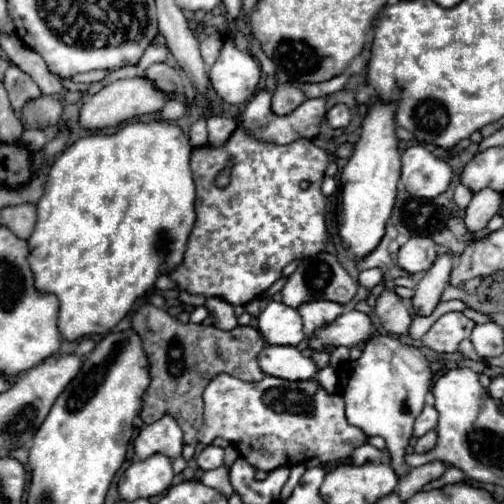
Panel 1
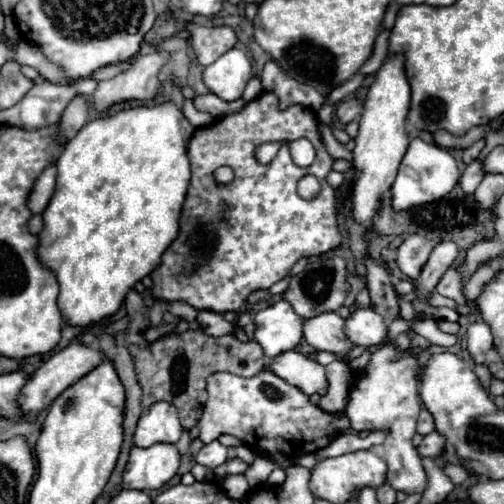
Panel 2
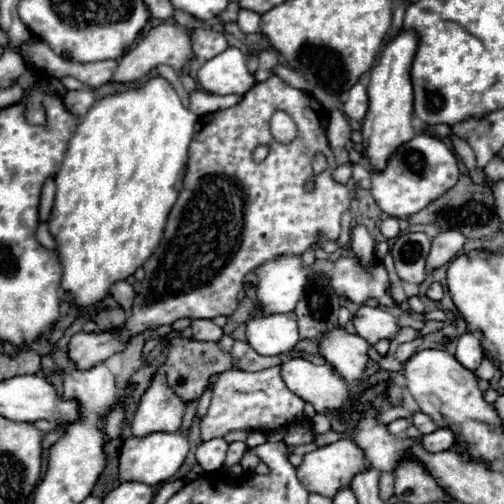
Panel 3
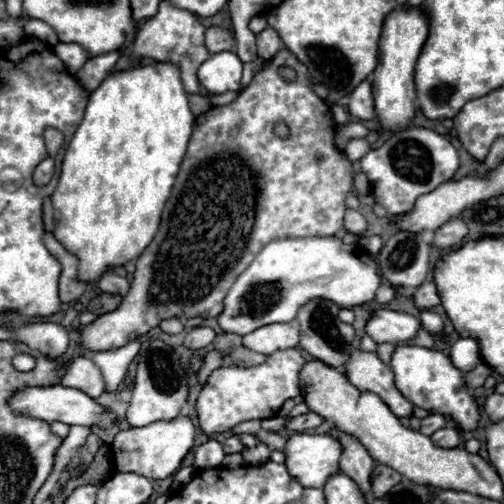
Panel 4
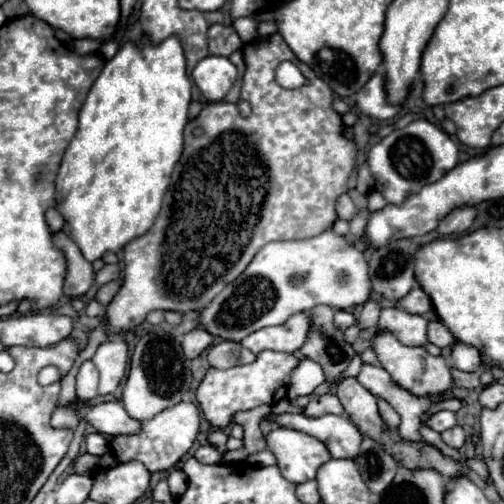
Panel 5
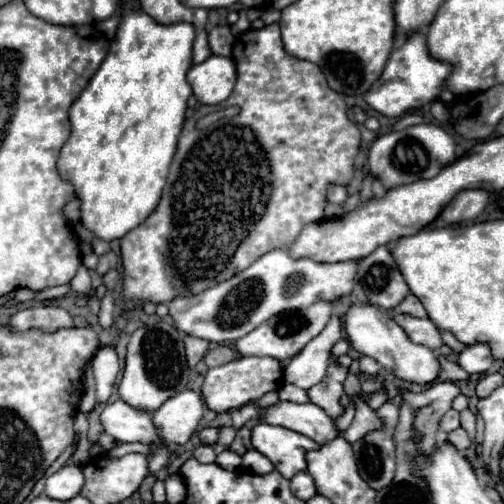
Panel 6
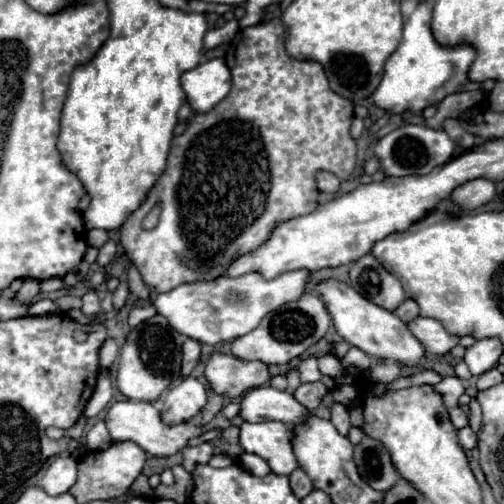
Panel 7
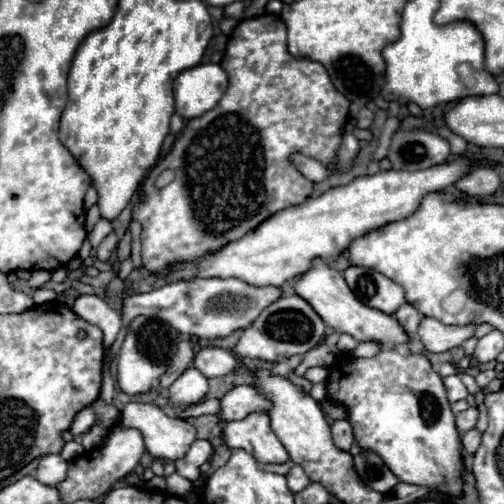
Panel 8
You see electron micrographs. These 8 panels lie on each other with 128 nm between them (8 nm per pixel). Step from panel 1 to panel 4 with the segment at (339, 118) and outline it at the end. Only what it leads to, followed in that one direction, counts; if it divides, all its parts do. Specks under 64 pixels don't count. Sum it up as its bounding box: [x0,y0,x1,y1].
[348,80,374,120]

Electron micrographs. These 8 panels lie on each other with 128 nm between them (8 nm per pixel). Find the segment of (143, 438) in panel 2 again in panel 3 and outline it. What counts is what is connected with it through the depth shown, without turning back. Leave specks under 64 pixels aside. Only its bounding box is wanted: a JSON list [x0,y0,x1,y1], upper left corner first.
[132,372,184,438]

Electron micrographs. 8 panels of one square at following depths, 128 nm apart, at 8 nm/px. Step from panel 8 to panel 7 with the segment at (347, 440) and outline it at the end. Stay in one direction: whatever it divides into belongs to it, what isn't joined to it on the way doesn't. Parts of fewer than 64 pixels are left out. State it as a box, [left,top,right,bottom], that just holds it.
[330,402,350,434]

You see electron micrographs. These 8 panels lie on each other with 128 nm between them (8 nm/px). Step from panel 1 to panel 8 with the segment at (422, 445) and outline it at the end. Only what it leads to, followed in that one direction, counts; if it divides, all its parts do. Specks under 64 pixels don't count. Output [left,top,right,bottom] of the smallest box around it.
[462,430,482,454]

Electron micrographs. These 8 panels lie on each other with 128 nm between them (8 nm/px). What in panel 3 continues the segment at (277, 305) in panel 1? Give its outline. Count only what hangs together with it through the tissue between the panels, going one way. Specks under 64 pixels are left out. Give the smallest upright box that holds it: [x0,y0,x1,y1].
[246,314,300,356]

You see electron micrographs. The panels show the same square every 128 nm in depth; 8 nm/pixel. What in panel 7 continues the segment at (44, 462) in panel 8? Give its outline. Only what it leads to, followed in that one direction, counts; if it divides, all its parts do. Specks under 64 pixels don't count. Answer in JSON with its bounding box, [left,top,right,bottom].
[40,456,78,496]

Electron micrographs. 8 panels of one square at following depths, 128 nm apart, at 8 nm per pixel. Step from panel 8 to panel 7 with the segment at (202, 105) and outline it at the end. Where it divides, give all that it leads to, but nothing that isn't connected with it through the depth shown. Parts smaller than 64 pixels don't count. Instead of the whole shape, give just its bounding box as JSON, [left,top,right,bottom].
[182,58,232,112]

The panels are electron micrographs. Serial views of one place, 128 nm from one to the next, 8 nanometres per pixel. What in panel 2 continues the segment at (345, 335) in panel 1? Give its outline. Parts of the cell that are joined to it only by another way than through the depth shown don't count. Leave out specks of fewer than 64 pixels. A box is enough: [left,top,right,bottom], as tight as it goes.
[344,308,386,348]

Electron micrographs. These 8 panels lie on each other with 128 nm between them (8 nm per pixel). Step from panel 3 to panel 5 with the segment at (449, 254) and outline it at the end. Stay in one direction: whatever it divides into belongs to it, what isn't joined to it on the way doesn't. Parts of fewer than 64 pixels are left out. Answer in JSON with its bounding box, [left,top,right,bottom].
[438,206,476,236]

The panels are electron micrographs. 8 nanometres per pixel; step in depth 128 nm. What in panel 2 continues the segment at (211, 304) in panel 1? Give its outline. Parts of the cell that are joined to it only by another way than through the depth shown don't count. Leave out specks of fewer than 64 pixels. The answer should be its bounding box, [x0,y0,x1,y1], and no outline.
[196,310,232,336]

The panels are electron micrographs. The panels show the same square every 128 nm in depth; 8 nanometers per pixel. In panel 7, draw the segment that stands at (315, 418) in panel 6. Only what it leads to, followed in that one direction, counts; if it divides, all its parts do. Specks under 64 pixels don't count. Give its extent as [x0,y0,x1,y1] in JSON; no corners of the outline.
[240,386,310,426]

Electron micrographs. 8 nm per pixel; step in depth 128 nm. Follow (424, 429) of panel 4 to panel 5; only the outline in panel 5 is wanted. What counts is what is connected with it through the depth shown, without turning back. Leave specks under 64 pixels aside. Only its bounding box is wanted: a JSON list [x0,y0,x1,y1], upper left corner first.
[426,410,456,432]

